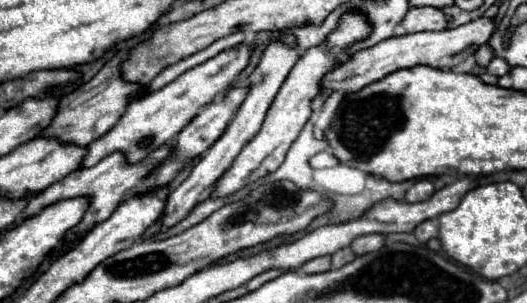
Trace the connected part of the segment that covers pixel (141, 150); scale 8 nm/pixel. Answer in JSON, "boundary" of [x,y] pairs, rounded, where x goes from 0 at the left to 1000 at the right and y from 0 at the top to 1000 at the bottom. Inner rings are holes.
{"boundary":[[[463,139],[452,158],[417,172],[414,185],[391,198],[387,211],[342,244],[330,271],[323,271],[307,297],[247,337],[235,383],[224,396],[224,409],[213,429],[201,436],[194,455],[167,475],[167,502],[152,554],[171,554],[186,541],[197,515],[216,508],[216,502],[231,502],[243,541],[262,541],[266,528],[273,528],[288,495],[323,469],[372,383],[372,363],[380,350],[402,337],[402,323],[414,304],[440,284],[452,264],[452,244],[467,224],[474,178],[478,178],[478,145]]]}

